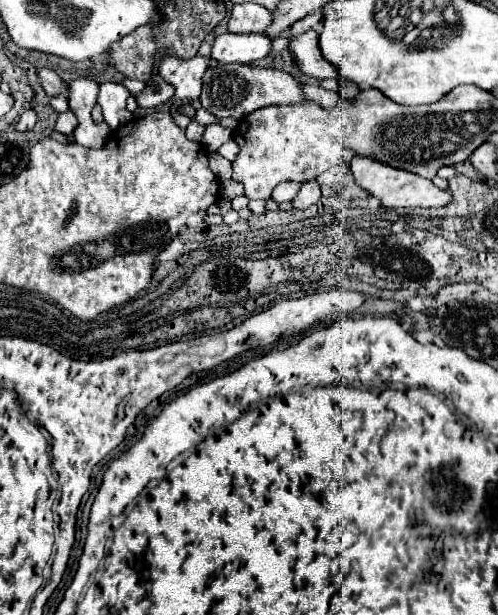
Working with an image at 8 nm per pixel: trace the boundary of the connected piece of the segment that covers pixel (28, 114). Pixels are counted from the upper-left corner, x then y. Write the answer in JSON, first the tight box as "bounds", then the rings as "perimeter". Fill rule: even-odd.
{"bounds":[16,109,36,131],"perimeter":[[[26,109],[20,115],[18,123],[16,123],[16,131],[30,131],[34,125],[36,125],[36,113],[34,113],[34,109]]]}

